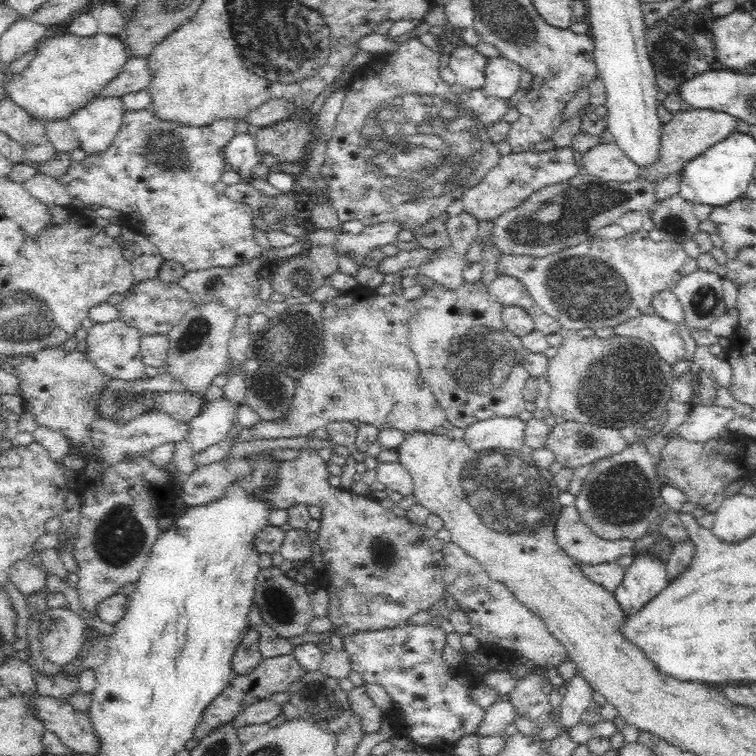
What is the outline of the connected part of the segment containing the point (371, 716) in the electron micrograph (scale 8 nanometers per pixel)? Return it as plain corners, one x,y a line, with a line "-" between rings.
365,685
354,687
351,691
347,692
352,711
359,720
362,732
364,734
372,734
380,730
382,724
383,711
374,705
374,702
368,693
366,693

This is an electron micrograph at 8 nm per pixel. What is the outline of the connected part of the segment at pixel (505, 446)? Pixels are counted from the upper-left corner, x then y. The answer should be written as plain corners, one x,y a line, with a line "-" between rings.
492,417
468,426
463,442
475,452
514,451
521,449
525,444
524,434
525,422
519,417

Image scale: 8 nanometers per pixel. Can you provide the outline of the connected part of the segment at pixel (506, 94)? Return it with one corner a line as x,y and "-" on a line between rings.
502,57
488,58
483,90
490,96
508,100
519,90
520,65

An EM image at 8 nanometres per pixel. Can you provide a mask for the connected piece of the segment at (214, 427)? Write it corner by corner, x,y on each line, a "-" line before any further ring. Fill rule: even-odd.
224,397
212,402
206,400
202,414
187,424
186,441
190,443
193,455
224,441
234,426
237,414
234,403

